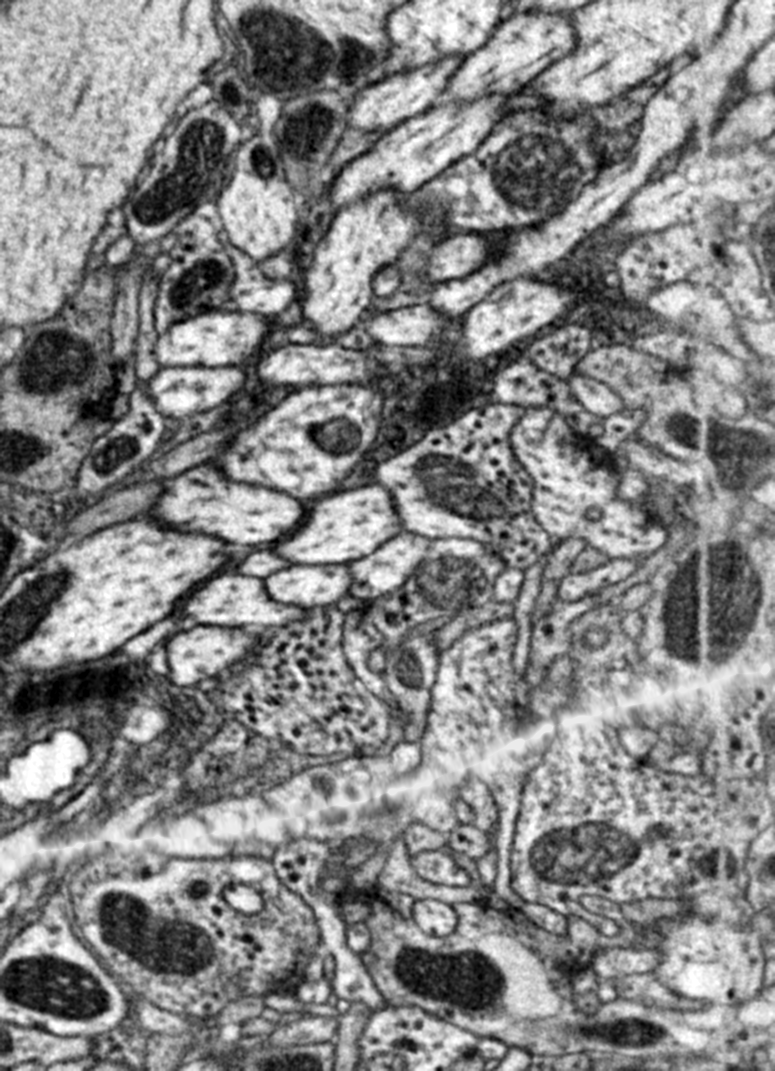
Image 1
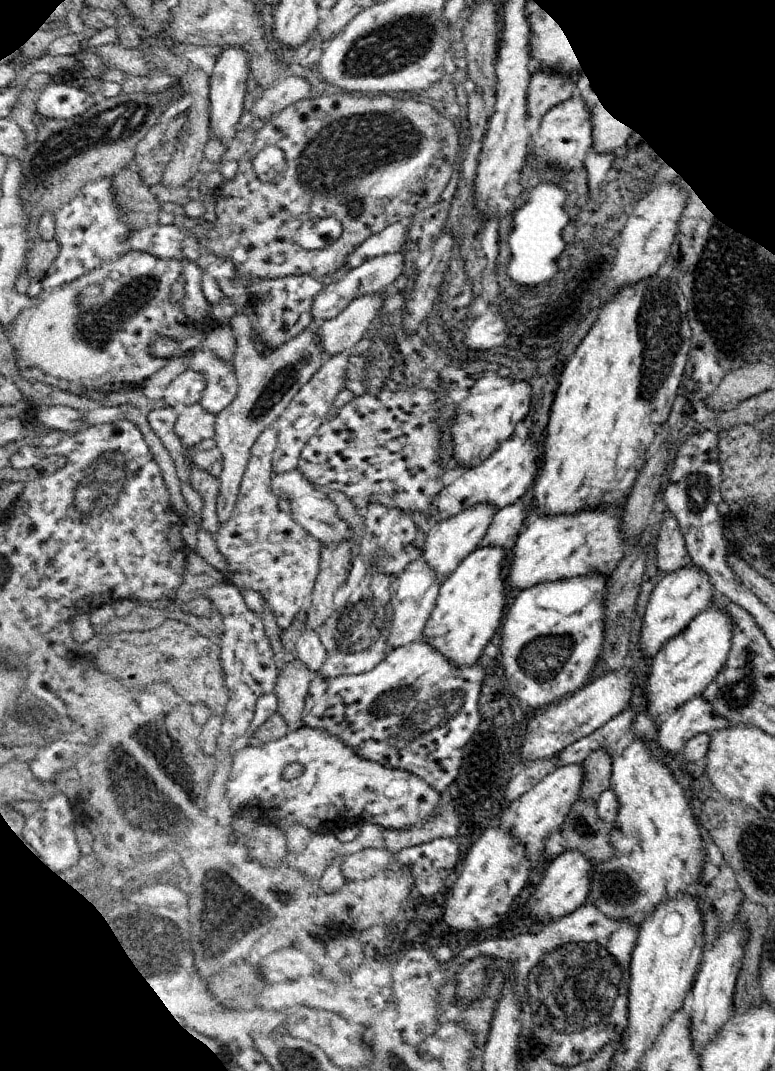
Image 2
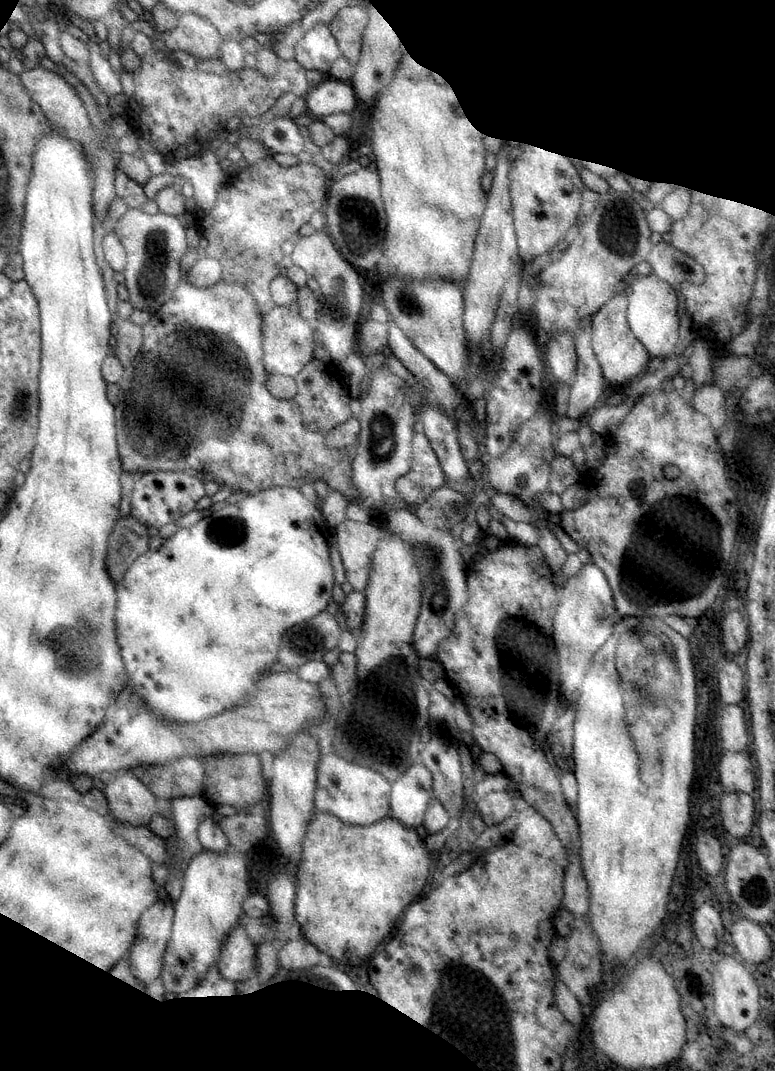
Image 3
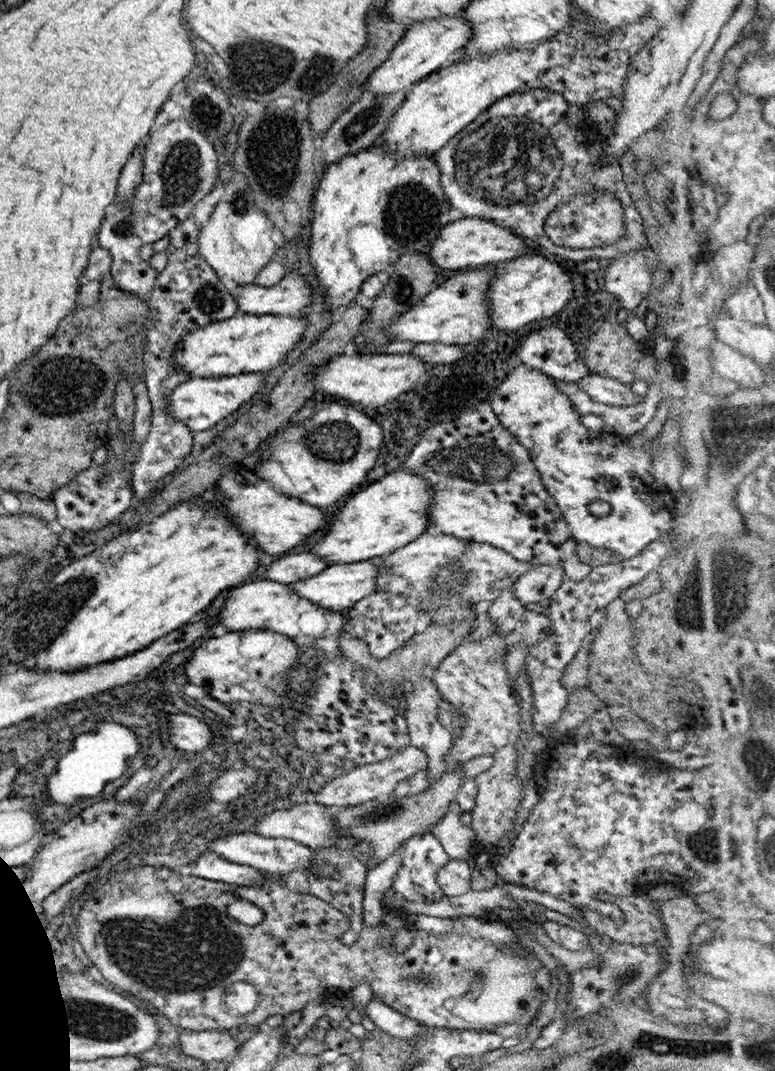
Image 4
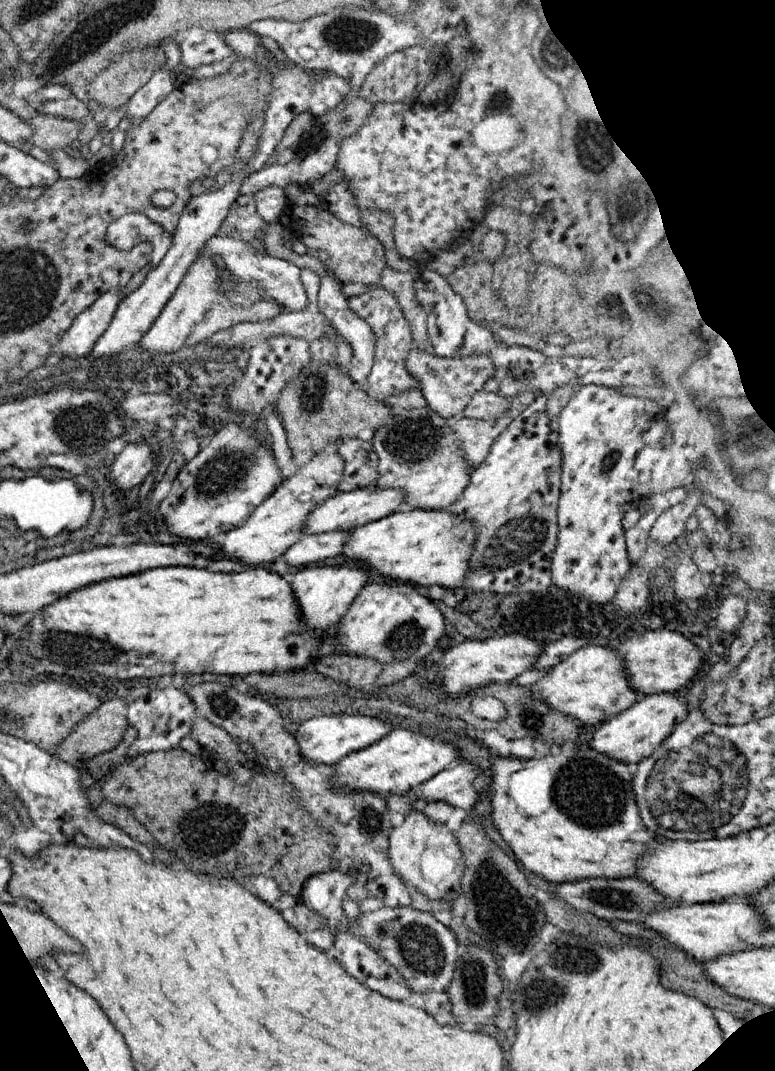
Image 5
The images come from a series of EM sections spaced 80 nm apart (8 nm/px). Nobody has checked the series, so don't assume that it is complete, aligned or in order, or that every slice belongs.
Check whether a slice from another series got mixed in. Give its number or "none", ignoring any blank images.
3

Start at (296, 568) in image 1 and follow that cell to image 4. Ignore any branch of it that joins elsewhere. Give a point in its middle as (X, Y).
(337, 588)

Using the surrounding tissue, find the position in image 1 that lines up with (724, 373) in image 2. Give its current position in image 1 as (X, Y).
(13, 528)

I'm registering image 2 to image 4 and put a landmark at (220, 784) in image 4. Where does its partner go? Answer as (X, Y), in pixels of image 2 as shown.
(419, 318)

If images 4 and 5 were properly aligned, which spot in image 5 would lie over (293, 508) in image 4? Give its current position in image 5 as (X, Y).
(331, 606)

